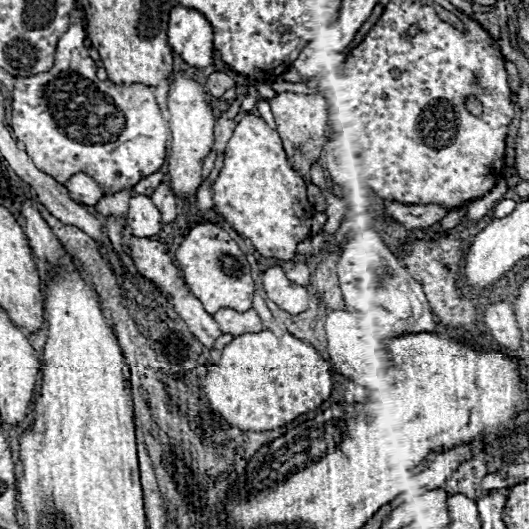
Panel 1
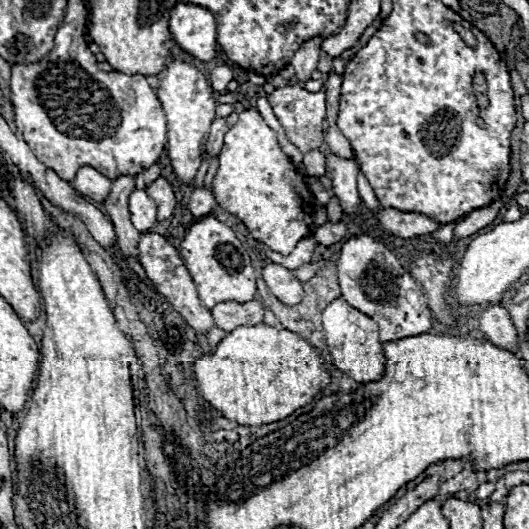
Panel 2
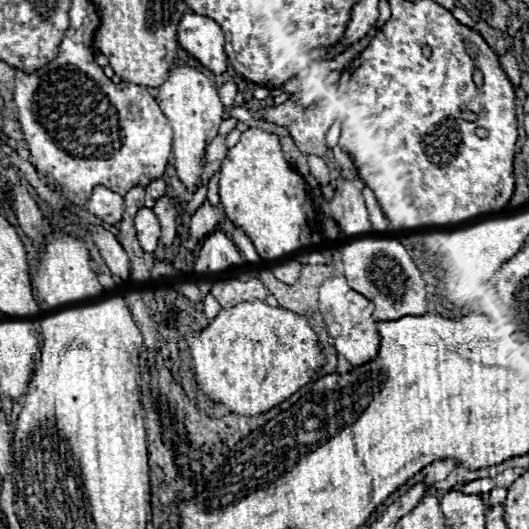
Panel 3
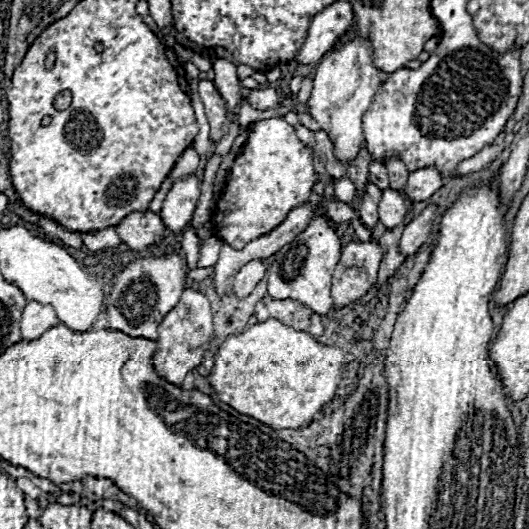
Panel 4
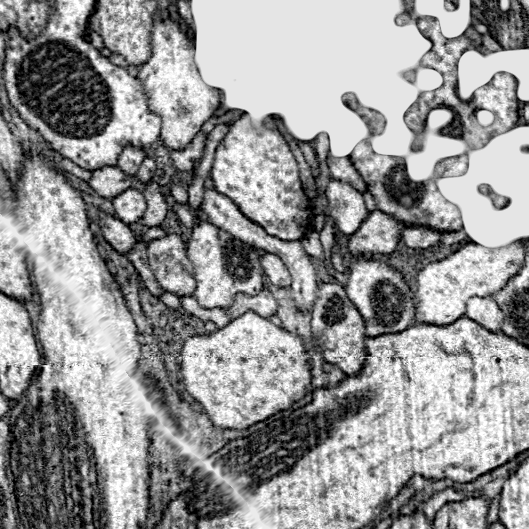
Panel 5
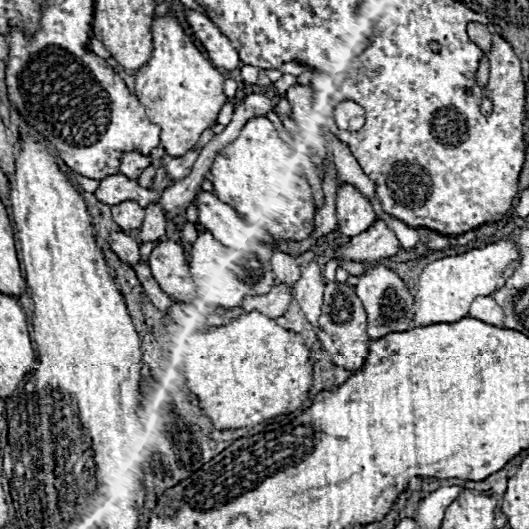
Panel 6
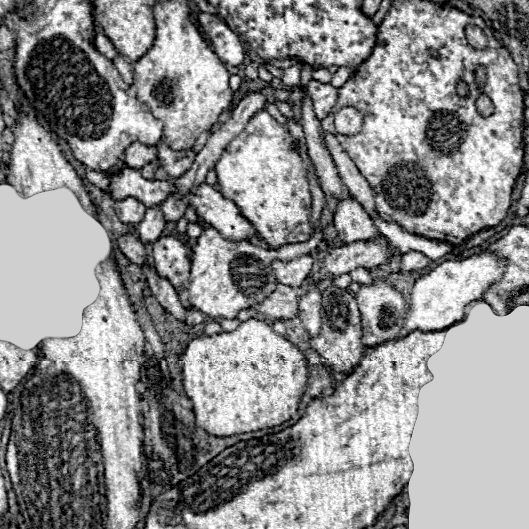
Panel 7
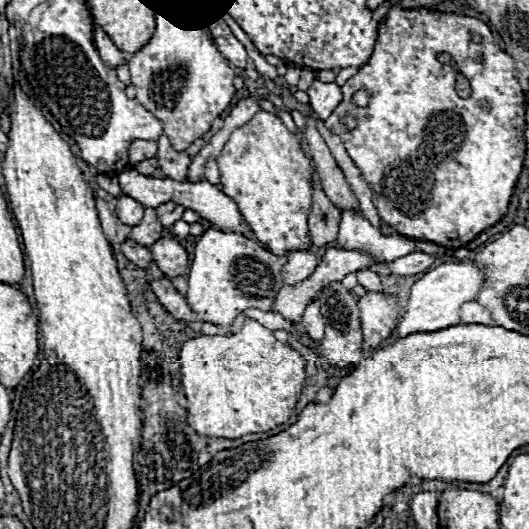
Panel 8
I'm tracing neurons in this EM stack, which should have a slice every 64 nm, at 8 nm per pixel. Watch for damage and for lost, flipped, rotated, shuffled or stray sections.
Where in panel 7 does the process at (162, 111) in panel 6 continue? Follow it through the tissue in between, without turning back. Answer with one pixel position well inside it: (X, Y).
(181, 81)

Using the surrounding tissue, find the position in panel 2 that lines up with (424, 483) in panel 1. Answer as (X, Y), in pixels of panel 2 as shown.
(427, 489)

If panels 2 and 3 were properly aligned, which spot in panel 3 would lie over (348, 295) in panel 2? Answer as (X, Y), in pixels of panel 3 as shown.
(348, 277)

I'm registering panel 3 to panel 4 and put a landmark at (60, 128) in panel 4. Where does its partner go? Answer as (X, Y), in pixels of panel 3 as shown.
(467, 138)

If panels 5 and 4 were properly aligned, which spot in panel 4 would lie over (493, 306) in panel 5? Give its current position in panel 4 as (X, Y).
(32, 310)

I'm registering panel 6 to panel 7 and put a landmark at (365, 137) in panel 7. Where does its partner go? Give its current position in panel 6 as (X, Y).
(368, 132)

